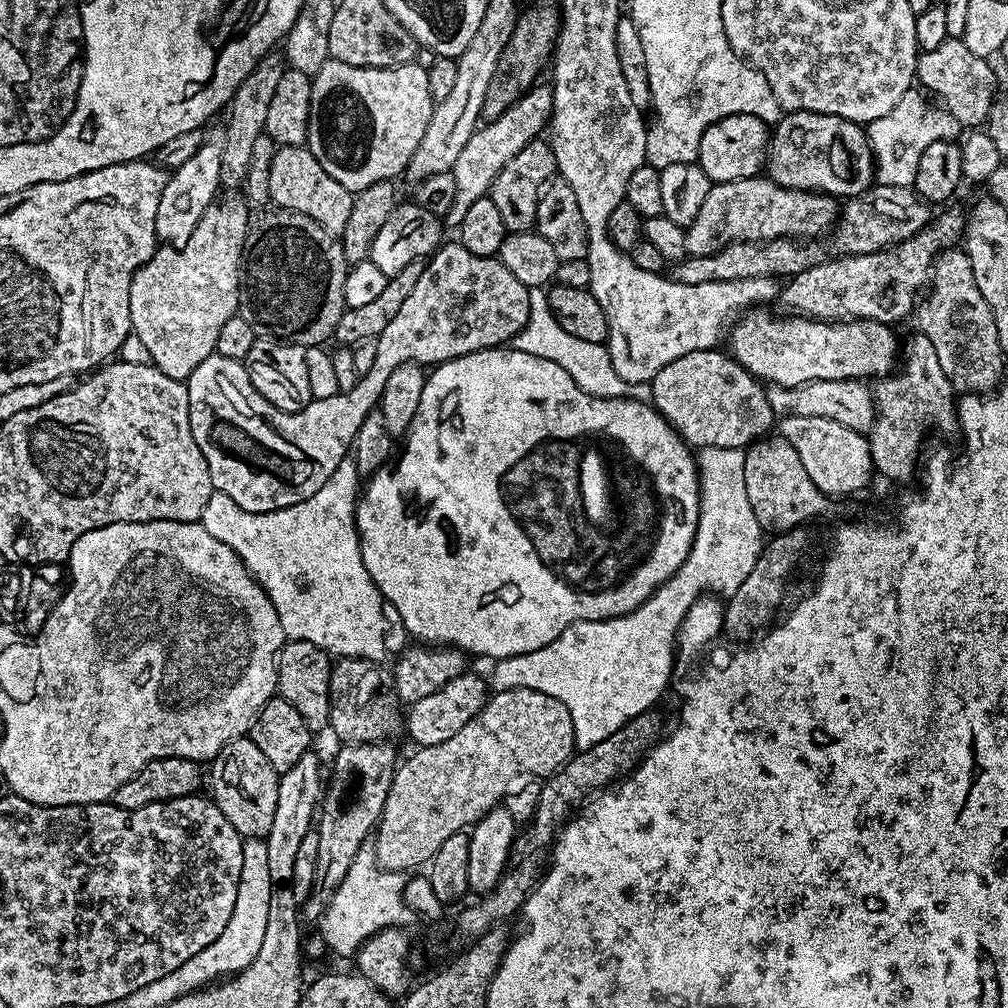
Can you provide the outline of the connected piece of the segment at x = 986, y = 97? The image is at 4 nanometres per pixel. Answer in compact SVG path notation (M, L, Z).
M950 38L942 42L938 50L919 53L916 80L921 84L921 89L929 88L937 96L935 99L947 108L950 114L954 114L959 124L965 129L976 130L987 125L992 103L998 98L996 72L988 64L991 63L985 57L966 50L963 39Z

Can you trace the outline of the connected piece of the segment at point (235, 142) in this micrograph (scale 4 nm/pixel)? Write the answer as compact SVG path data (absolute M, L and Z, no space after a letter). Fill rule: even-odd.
M273 50L264 56L250 74L246 74L246 82L238 86L238 90L232 96L232 103L227 105L228 125L222 128L224 133L224 146L222 148L222 174L220 183L225 189L236 190L241 187L250 170L250 154L254 151L256 139L265 135L264 123L266 114L270 111L270 102L274 98L274 89L282 74L286 71L285 61L279 51Z

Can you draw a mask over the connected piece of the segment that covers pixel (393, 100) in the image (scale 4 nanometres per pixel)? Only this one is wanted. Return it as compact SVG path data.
M330 58L312 77L306 147L334 182L342 182L349 192L357 194L372 183L391 181L407 169L418 142L422 142L422 134L426 134L426 126L430 126L433 107L428 70L414 62L397 68L359 68Z

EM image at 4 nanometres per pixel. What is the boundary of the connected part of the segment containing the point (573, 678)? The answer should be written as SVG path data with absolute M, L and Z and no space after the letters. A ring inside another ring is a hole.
M702 448L698 452L698 479L700 482L700 516L696 520L694 542L686 562L658 591L651 593L642 606L625 616L611 616L609 620L583 620L574 622L554 642L534 650L530 654L518 654L502 658L491 665L490 688L492 692L502 690L538 690L538 694L550 694L558 698L566 710L570 710L570 722L574 722L576 748L589 748L602 738L610 738L624 724L629 724L636 716L649 711L652 703L664 692L674 676L672 663L678 660L678 637L680 627L694 602L705 594L715 594L727 598L746 582L754 562L758 562L760 551L766 543L766 532L760 528L754 511L750 508L745 489L745 449L742 448Z

